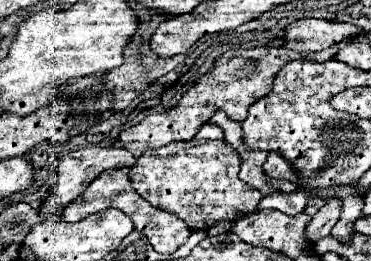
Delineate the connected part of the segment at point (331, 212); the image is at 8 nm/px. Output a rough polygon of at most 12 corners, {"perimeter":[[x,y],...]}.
{"perimeter":[[328,200],[304,230],[308,242],[328,236],[338,222],[338,200]]}

